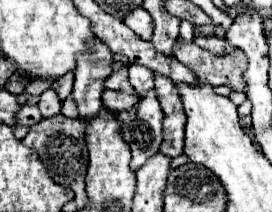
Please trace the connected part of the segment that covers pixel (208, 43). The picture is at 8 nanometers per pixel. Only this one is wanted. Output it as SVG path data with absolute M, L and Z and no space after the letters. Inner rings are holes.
M196 30L194 34L196 34L196 40L194 40L194 42L196 42L200 48L204 48L204 50L208 50L208 52L212 52L212 54L224 56L224 54L230 54L230 52L234 50L224 38L216 38L216 36L206 38L206 36L202 36L198 30Z

